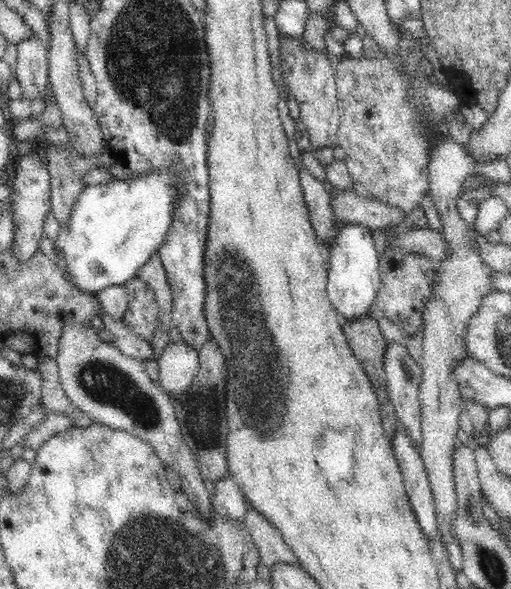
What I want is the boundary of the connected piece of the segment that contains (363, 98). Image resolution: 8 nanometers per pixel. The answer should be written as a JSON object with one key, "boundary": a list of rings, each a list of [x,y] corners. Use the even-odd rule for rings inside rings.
{"boundary":[[[398,21],[398,23],[393,23],[394,38],[396,39],[396,49],[388,52],[386,46],[379,46],[376,54],[372,58],[365,57],[362,58],[352,58],[341,57],[339,64],[335,67],[335,82],[337,85],[337,98],[339,101],[339,112],[340,112],[340,125],[337,131],[338,143],[342,149],[345,149],[345,158],[343,162],[346,163],[348,167],[350,176],[354,181],[359,181],[374,198],[380,200],[382,203],[396,208],[397,211],[404,213],[408,216],[418,205],[421,206],[420,201],[424,199],[424,193],[428,193],[429,190],[429,177],[428,177],[428,167],[432,163],[431,151],[435,148],[435,145],[439,143],[440,139],[450,138],[450,127],[446,125],[446,117],[450,117],[454,111],[458,111],[461,107],[460,99],[458,98],[457,90],[454,86],[448,84],[439,85],[435,81],[431,81],[430,77],[427,77],[427,73],[423,72],[423,55],[422,49],[419,49],[420,38],[416,34],[412,34],[410,30],[404,30],[402,26],[403,21]]]}

